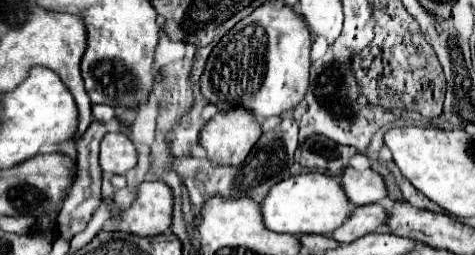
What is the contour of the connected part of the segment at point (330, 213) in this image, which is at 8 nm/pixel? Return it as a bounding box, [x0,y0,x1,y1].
[262,171,354,235]

